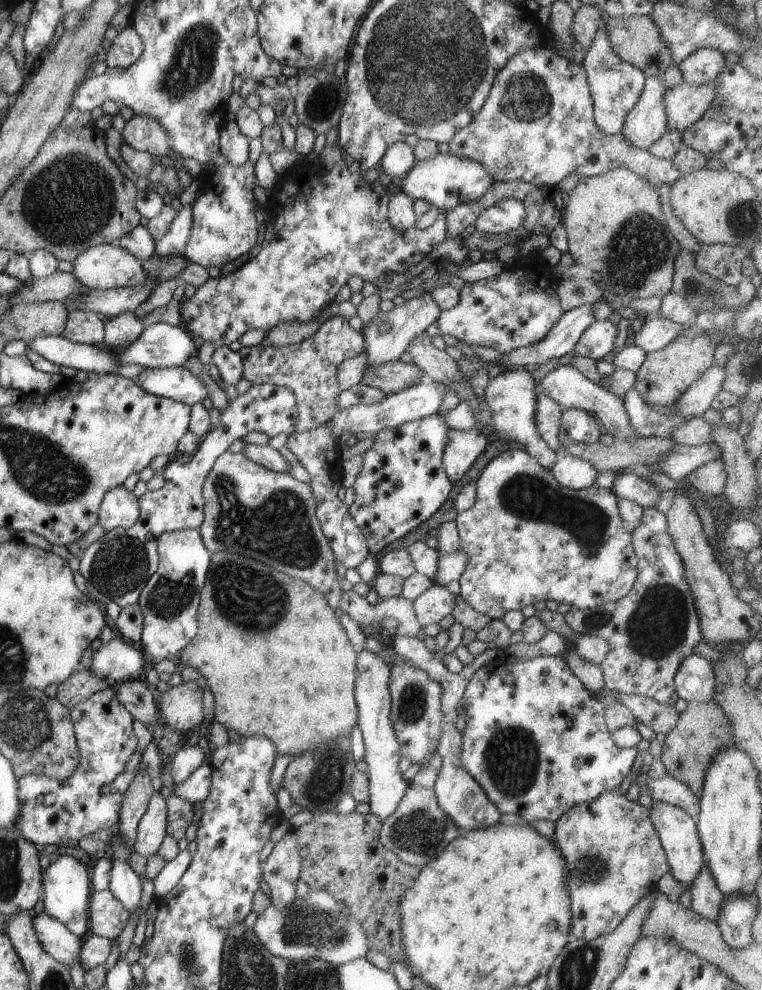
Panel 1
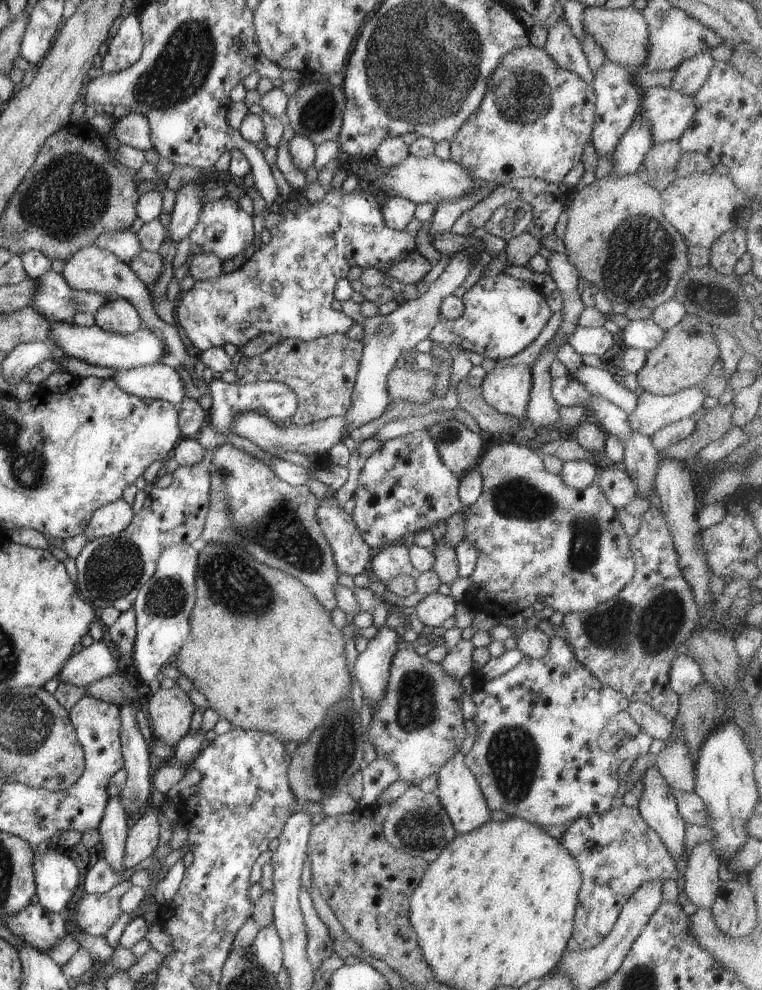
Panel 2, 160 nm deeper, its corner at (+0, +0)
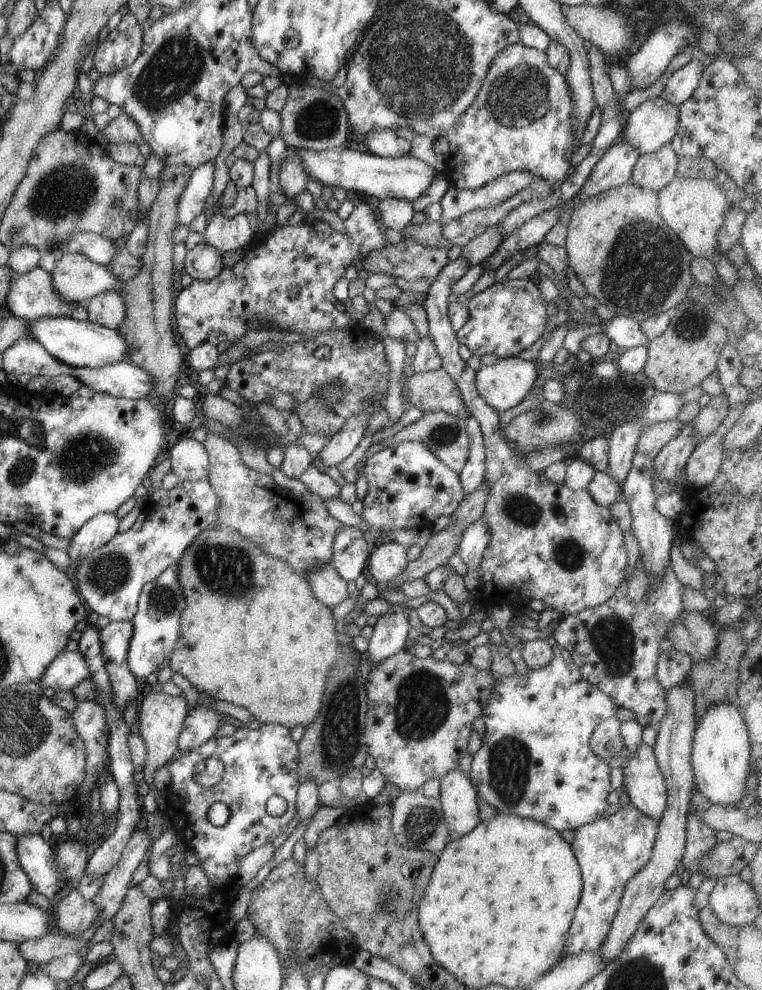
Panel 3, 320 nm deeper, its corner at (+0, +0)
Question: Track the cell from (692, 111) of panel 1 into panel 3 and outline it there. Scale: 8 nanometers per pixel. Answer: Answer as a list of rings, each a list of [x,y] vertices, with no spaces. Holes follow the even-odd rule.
[[[652,97],[626,115],[621,140],[631,144],[640,155],[649,155],[671,142],[678,132],[678,121],[679,107],[661,100],[660,97]]]

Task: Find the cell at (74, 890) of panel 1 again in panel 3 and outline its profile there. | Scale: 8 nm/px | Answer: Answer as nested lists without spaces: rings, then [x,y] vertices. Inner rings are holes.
[[[24,833],[16,836],[18,862],[34,889],[52,901],[59,898],[62,882],[59,880],[53,848],[42,839],[40,833]]]

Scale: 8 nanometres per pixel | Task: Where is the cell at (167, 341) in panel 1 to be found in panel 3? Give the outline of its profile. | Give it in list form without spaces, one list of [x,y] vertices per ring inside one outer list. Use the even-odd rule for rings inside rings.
[[[48,317],[29,321],[29,336],[36,339],[56,359],[71,367],[100,368],[127,360],[131,349],[116,330],[72,317]]]

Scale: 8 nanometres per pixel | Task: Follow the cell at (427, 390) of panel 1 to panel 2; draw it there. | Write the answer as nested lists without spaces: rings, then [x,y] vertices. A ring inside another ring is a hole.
[[[244,411],[236,414],[233,420],[233,425],[230,425],[233,434],[248,438],[250,442],[254,442],[258,448],[269,452],[276,450],[284,450],[284,452],[299,452],[309,457],[320,458],[334,444],[342,441],[347,427],[345,417],[330,417],[323,421],[316,421],[307,425],[291,425],[279,426],[272,419],[261,415],[256,411]]]

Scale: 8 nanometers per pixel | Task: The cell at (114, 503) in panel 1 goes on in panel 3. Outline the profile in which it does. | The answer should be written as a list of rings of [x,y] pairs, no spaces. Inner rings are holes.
[[[100,513],[93,516],[79,531],[75,532],[75,535],[69,539],[70,546],[67,550],[71,564],[74,565],[71,573],[75,572],[76,566],[82,559],[108,544],[108,541],[118,534],[120,520],[121,518],[118,518],[116,513]]]

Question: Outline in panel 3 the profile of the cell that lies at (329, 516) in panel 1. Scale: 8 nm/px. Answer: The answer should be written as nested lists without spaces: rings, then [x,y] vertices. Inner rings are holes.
[[[343,526],[333,542],[330,563],[346,582],[350,582],[362,574],[370,553],[366,534],[357,528]]]

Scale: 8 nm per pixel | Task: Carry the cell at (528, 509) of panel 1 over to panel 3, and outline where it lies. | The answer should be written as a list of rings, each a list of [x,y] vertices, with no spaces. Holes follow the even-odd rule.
[[[464,256],[451,260],[440,274],[430,281],[431,285],[423,307],[429,322],[429,335],[442,359],[443,369],[458,385],[469,416],[479,422],[486,447],[485,480],[489,484],[489,497],[482,519],[489,526],[491,537],[479,566],[480,585],[471,594],[485,609],[512,602],[512,596],[514,596],[512,604],[516,604],[516,600],[524,600],[524,602],[542,600],[546,607],[557,610],[560,617],[573,615],[587,608],[596,608],[606,602],[626,580],[625,536],[616,520],[610,515],[609,508],[599,505],[586,489],[573,491],[564,484],[553,483],[543,475],[543,472],[533,471],[527,465],[524,454],[508,447],[507,439],[500,430],[500,416],[497,410],[480,396],[475,381],[475,371],[458,353],[457,332],[453,329],[448,316],[448,296],[451,294],[452,285],[464,276],[470,267],[472,266],[469,260]]]

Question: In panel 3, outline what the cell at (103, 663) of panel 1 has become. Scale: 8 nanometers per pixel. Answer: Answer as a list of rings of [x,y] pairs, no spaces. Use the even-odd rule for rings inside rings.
[[[62,651],[44,671],[40,677],[40,684],[44,688],[54,688],[55,691],[70,691],[73,686],[89,678],[89,668],[82,653],[77,651]]]

